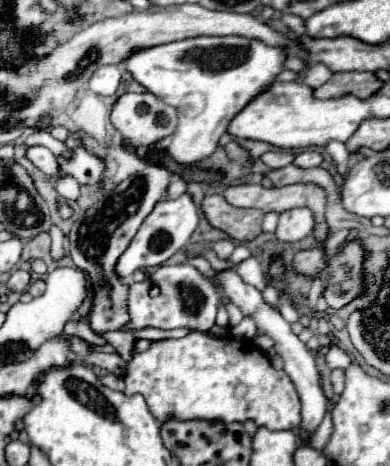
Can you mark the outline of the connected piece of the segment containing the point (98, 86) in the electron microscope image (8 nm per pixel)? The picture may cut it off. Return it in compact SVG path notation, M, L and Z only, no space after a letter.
M114 64L100 66L90 80L90 90L102 96L112 96L118 90L120 76L122 76L120 66L114 66Z

